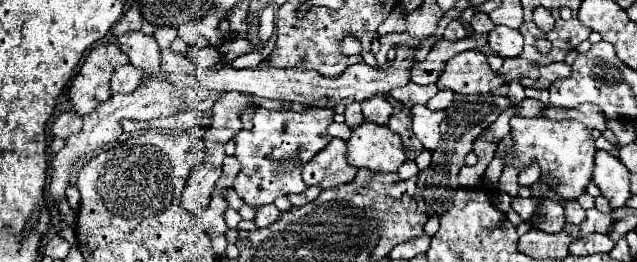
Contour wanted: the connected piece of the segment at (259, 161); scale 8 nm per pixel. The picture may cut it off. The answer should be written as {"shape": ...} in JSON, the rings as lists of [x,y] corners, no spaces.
{"shape":[[[311,106],[303,112],[273,112],[265,108],[247,110],[241,116],[243,128],[235,134],[235,158],[241,164],[241,170],[233,182],[237,196],[251,208],[259,208],[271,204],[279,196],[299,194],[301,190],[307,190],[301,178],[301,168],[315,154],[319,154],[325,144],[331,142],[327,126],[333,122],[333,114],[333,108],[319,106]]]}

